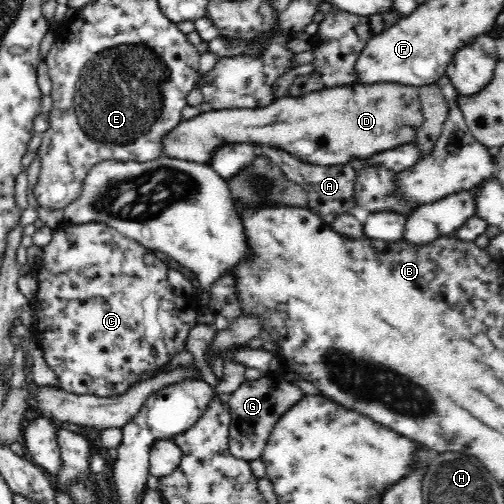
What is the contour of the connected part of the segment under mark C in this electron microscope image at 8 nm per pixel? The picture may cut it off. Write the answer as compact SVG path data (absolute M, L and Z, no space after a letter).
M85 222L83 225L72 224L63 233L60 228L54 229L54 236L48 244L36 251L32 263L34 265L33 275L36 277L38 288L33 296L32 307L34 322L30 325L46 364L54 371L57 378L57 386L70 394L88 394L104 398L115 397L124 394L133 384L140 380L142 374L148 374L152 370L160 370L182 350L186 350L186 338L194 326L198 324L199 308L192 298L177 294L168 282L168 269L164 259L157 258L152 250L142 246L138 241L130 237L124 237L116 228L105 224L105 222Z

